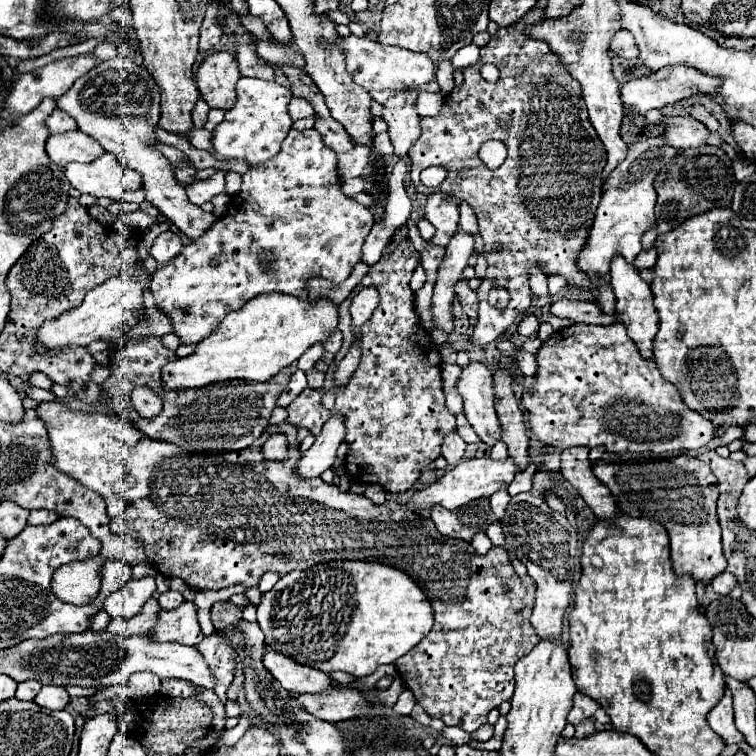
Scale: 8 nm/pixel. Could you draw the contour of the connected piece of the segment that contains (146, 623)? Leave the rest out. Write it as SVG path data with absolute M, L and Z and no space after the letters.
M150 597L146 601L146 607L144 607L142 615L132 619L132 633L146 633L146 631L150 631L150 627L154 627L154 623L158 619L158 613L160 613L160 605L158 605L158 601L154 597Z

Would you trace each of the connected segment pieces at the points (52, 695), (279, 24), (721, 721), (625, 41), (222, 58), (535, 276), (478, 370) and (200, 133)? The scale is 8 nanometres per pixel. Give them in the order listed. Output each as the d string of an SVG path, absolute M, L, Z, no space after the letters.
M44 685L34 699L34 703L38 703L40 707L52 711L62 711L68 705L68 701L70 701L68 691L64 687L52 687L52 685Z
M286 17L274 21L274 23L268 27L268 31L270 31L278 41L290 41L290 39L292 39L290 25L288 25L288 19L286 19Z
M726 689L720 703L708 713L710 727L722 737L724 743L742 743L744 737L734 725L734 713L732 713L732 693Z
M618 31L610 43L610 51L616 53L618 57L626 57L626 59L636 59L638 57L638 45L634 41L634 37L630 35L630 31Z
M216 51L204 59L196 73L200 97L212 107L228 111L236 103L236 81L240 79L234 55Z
M540 269L530 271L530 289L534 295L538 297L546 297L548 295L548 287L546 287L546 275Z
M470 363L462 371L462 379L458 381L458 391L464 397L464 413L478 433L478 437L492 447L500 441L500 423L494 409L494 383L492 371L486 365Z
M192 129L190 131L190 143L196 147L196 149L204 149L204 151L214 151L212 147L212 133L206 131L206 129Z

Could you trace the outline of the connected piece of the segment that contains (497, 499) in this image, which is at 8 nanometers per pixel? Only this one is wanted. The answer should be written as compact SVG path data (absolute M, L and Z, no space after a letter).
M500 489L500 491L496 491L496 493L490 497L492 511L494 511L494 515L496 515L498 519L502 519L502 515L506 513L506 505L508 505L508 501L510 501L510 495L508 495L506 489Z

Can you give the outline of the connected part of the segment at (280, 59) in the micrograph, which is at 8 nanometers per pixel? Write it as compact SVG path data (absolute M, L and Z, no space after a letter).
M256 41L256 51L260 59L264 59L268 65L294 65L294 67L304 67L304 59L298 51L286 49L282 45L276 45L272 41Z

